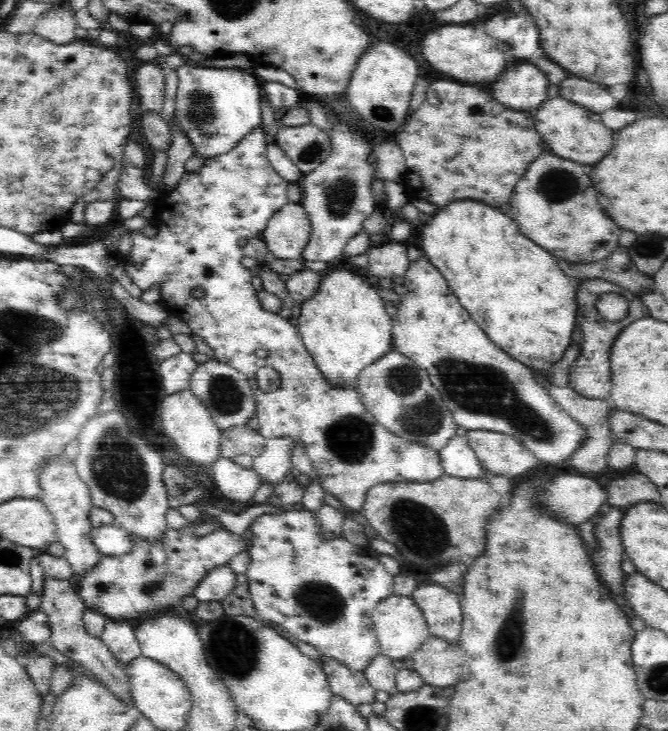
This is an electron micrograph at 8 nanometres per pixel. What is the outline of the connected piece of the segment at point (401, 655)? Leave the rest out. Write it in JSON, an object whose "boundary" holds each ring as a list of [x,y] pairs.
{"boundary":[[[392,595],[382,599],[374,607],[371,616],[372,629],[379,640],[380,655],[390,657],[393,660],[403,660],[409,657],[426,642],[428,637],[432,636],[422,611],[411,596]]]}

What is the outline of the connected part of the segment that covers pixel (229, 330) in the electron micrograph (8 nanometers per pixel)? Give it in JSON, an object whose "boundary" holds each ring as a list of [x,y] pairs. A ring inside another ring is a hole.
{"boundary":[[[262,125],[257,126],[256,128],[253,128],[240,142],[238,142],[237,146],[233,150],[230,150],[230,153],[207,158],[202,168],[198,171],[186,171],[178,181],[178,184],[176,184],[172,190],[161,190],[158,196],[156,196],[156,200],[162,207],[161,219],[154,221],[158,229],[156,236],[149,238],[146,234],[143,234],[140,231],[132,231],[130,240],[130,244],[132,245],[131,253],[129,254],[129,257],[121,258],[122,264],[134,284],[137,284],[142,290],[150,290],[152,286],[160,287],[161,297],[158,302],[161,303],[168,314],[177,316],[182,322],[185,322],[194,336],[199,336],[206,344],[208,344],[208,346],[214,351],[215,360],[232,366],[232,368],[242,372],[242,375],[248,376],[252,380],[251,389],[253,390],[258,406],[255,418],[258,419],[260,424],[260,428],[257,432],[265,439],[286,436],[294,439],[294,442],[302,441],[302,443],[304,443],[304,449],[306,449],[306,453],[308,453],[308,457],[310,457],[310,461],[312,461],[312,468],[314,468],[324,491],[335,496],[345,507],[356,513],[360,513],[369,490],[374,486],[384,482],[438,481],[445,474],[444,467],[442,467],[442,463],[440,463],[440,455],[438,455],[438,451],[430,448],[429,446],[424,446],[420,442],[408,442],[404,438],[400,438],[397,434],[390,432],[385,426],[378,424],[368,413],[368,410],[362,405],[360,395],[358,395],[356,388],[332,388],[332,386],[328,384],[328,381],[326,381],[326,377],[324,377],[324,375],[320,373],[320,370],[318,370],[318,367],[314,365],[314,361],[312,361],[310,353],[308,353],[308,351],[306,351],[306,347],[304,347],[303,339],[300,337],[297,327],[292,325],[288,319],[285,319],[279,314],[274,314],[269,310],[264,310],[262,305],[260,305],[260,301],[258,301],[258,297],[256,296],[257,291],[254,289],[251,281],[253,278],[252,272],[242,265],[242,258],[244,258],[242,242],[263,232],[268,221],[273,217],[273,214],[276,214],[283,206],[286,206],[286,204],[289,203],[289,198],[287,197],[289,182],[282,178],[282,175],[278,174],[278,171],[274,170],[274,167],[269,163],[267,157],[268,146],[268,134],[266,133],[266,130]],[[196,288],[202,288],[202,290],[204,290],[204,295],[201,298],[196,298],[192,295],[192,292],[194,292]],[[264,366],[269,366],[274,369],[281,377],[281,386],[272,392],[263,392],[253,381],[257,371]]]}

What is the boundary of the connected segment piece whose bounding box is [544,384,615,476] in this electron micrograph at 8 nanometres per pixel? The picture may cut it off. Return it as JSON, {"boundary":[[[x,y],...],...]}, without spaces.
{"boundary":[[[545,384],[544,387],[552,395],[554,401],[571,418],[578,421],[582,427],[586,427],[586,440],[584,440],[584,444],[570,456],[566,465],[572,466],[574,472],[578,472],[580,475],[592,476],[593,474],[602,473],[604,468],[607,467],[608,451],[615,443],[615,440],[612,438],[613,434],[608,428],[607,423],[605,423],[615,406],[609,400],[586,398],[569,386],[560,388],[558,386]]]}

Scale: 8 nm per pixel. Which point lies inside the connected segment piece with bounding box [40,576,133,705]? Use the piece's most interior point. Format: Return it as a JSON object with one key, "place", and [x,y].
{"place":[60,602]}

